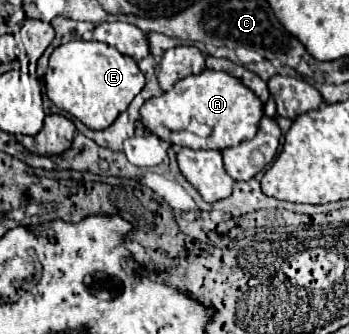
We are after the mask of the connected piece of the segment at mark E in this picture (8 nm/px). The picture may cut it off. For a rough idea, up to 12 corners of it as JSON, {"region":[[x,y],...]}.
{"region":[[73,40],[49,56],[47,98],[109,128],[145,86],[131,56]]}

